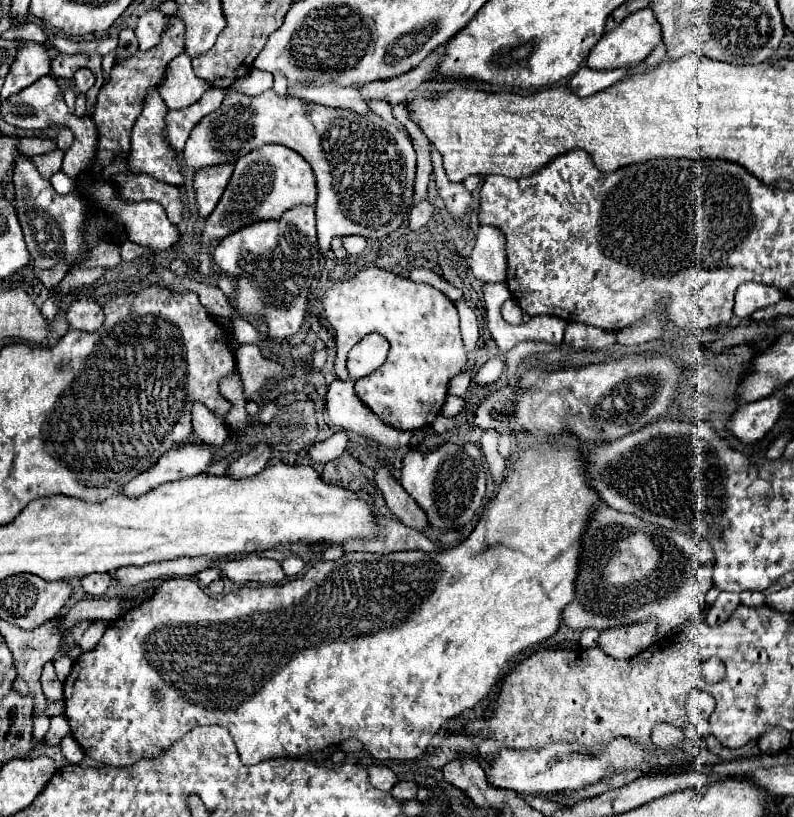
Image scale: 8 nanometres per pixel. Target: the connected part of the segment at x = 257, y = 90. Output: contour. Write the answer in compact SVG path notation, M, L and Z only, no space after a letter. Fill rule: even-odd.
M251 69L247 75L243 77L237 77L235 83L231 83L231 87L223 89L225 93L229 91L239 91L249 96L257 96L265 91L265 89L271 89L273 87L273 75L271 73L265 73L265 71L259 71L259 69Z

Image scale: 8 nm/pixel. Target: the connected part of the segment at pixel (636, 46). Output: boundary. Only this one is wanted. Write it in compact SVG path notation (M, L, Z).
M651 7L639 9L635 13L631 13L617 29L613 29L611 33L605 33L599 43L591 49L589 57L587 57L587 65L591 69L623 69L623 67L631 67L641 63L655 45L661 43L661 25L659 21L653 17Z

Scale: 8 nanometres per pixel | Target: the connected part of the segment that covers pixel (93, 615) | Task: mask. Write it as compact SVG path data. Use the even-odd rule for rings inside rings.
M83 599L75 607L69 609L69 613L63 617L61 627L71 629L79 621L115 621L119 615L119 599Z

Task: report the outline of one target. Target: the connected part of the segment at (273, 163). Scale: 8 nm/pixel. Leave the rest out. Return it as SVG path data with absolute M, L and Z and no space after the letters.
M263 145L243 157L237 159L233 177L229 179L225 193L221 195L217 207L207 217L203 233L201 233L201 249L199 249L199 271L203 275L213 275L213 259L209 249L215 247L227 235L255 223L255 221L277 221L285 211L295 205L315 205L317 201L317 183L315 173L295 153L283 145Z

